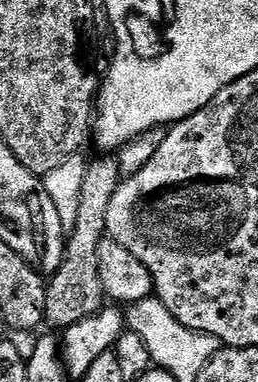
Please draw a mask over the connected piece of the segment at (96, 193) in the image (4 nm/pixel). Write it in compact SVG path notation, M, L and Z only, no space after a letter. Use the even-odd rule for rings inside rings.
M100 155L97 161L92 159L87 162L78 198L78 219L67 234L62 263L47 282L44 319L57 331L69 329L74 323L82 323L82 319L90 319L90 315L105 308L106 296L99 273L99 243L106 237L106 211L110 209L114 191L120 186L121 175L115 156Z

